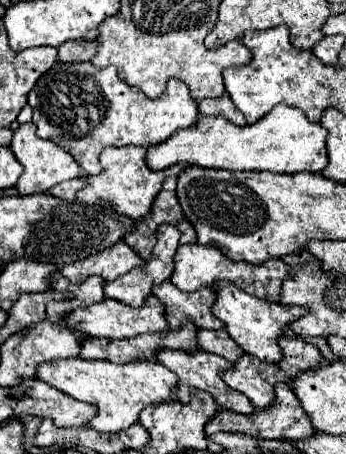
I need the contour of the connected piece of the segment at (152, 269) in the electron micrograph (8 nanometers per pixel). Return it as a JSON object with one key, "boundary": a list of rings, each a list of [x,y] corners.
{"boundary":[[[161,224],[161,226],[157,228],[157,244],[155,244],[155,248],[153,248],[153,252],[151,252],[149,262],[145,262],[143,266],[137,266],[137,268],[129,270],[127,274],[123,274],[123,276],[119,276],[119,278],[115,278],[115,280],[111,280],[111,282],[105,282],[105,284],[103,284],[103,294],[105,294],[107,298],[113,298],[113,300],[123,302],[123,304],[127,304],[127,306],[143,306],[145,298],[151,296],[151,288],[153,288],[155,284],[161,284],[161,282],[169,280],[169,276],[171,276],[171,272],[173,272],[173,256],[175,256],[175,250],[177,250],[177,246],[179,246],[179,236],[181,236],[181,234],[179,234],[179,230],[177,230],[175,226],[171,226],[171,224]]]}

